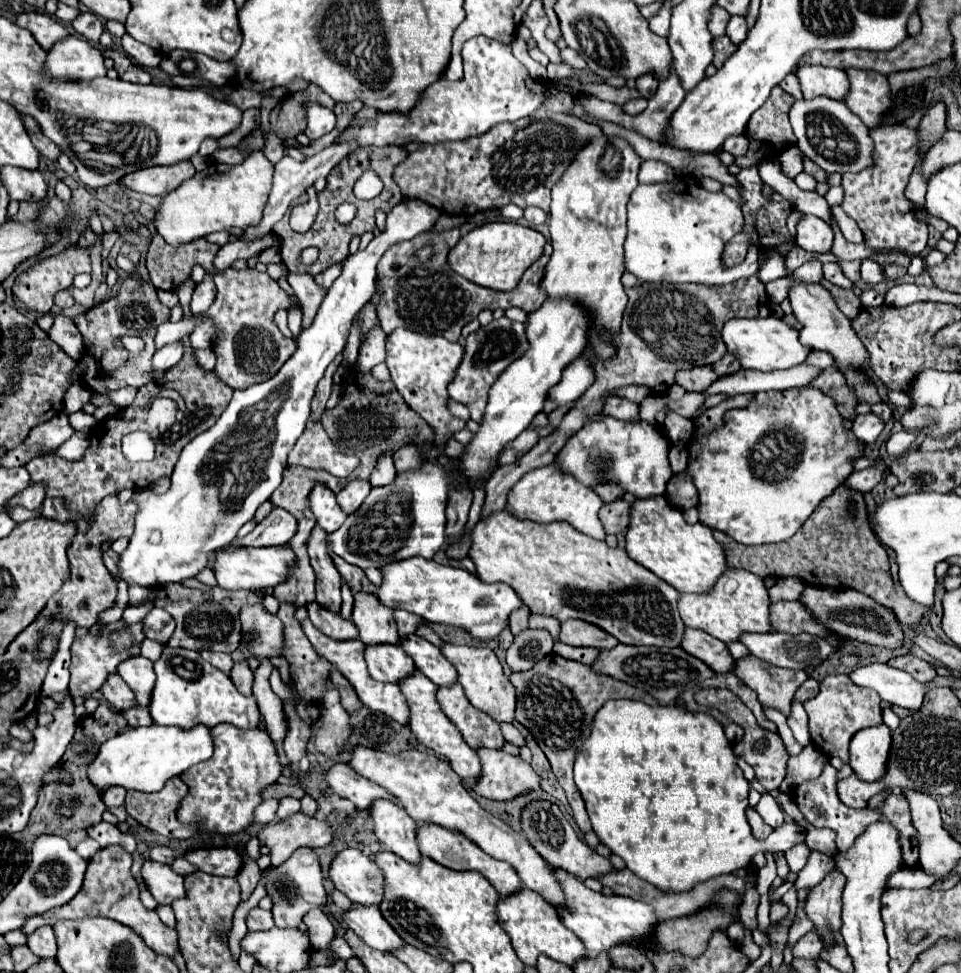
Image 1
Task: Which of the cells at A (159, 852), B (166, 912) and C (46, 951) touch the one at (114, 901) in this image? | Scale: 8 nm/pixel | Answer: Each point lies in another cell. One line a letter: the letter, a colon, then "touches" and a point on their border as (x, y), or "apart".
A: apart
B: touches (162, 921)
C: touches (40, 927)

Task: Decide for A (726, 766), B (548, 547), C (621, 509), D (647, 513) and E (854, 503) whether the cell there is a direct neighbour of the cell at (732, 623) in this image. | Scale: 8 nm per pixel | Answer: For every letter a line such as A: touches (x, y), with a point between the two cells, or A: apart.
A: apart
B: touches (679, 612)
C: apart
D: touches (710, 589)
E: touches (747, 571)

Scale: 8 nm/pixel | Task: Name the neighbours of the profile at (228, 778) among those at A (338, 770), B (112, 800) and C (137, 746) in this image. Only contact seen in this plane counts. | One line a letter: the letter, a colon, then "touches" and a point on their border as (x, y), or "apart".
A: apart
B: apart
C: touches (206, 759)

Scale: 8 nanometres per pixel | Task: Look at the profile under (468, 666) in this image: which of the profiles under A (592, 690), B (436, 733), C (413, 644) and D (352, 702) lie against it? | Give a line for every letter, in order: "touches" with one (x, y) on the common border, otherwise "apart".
A: touches (516, 696)
B: apart
C: touches (451, 663)
D: apart

